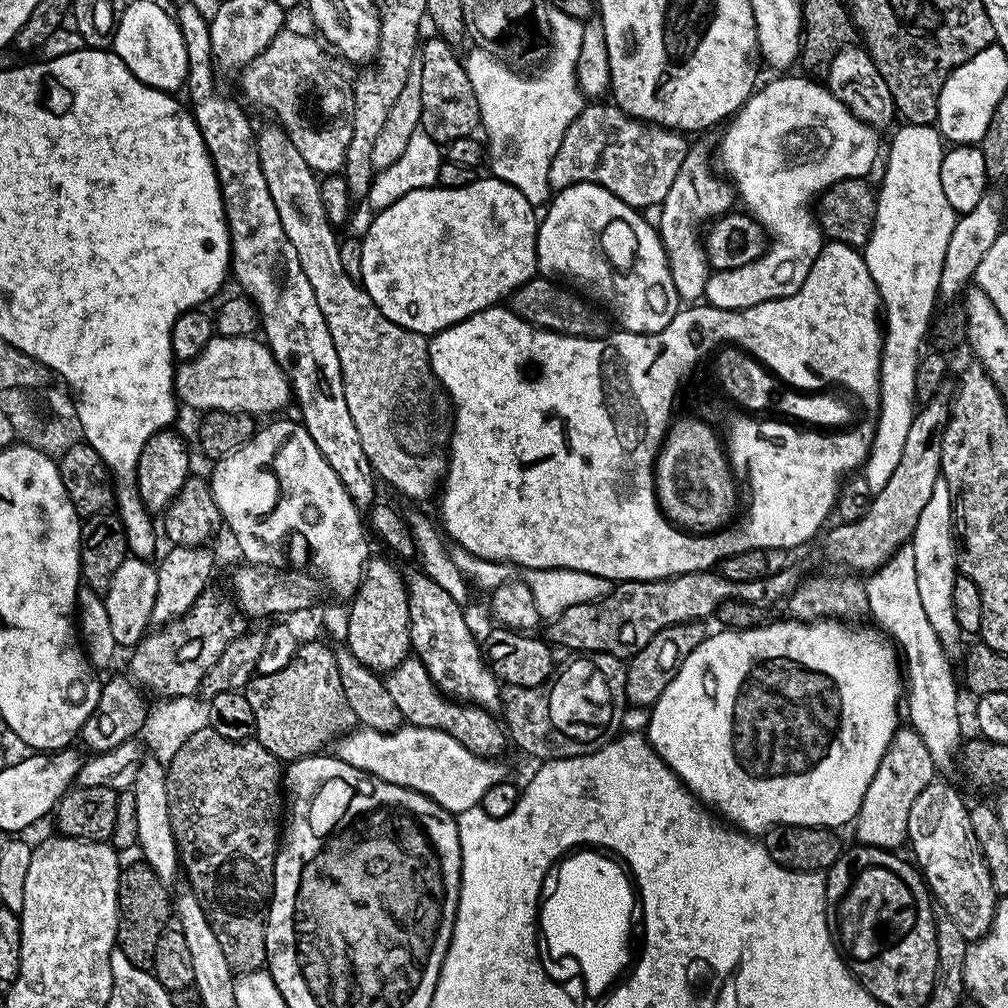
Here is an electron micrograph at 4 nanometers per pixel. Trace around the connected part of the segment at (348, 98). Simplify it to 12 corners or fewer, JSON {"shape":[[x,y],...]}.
{"shape":[[291,30],[243,68],[245,98],[313,172],[339,173],[350,80]]}

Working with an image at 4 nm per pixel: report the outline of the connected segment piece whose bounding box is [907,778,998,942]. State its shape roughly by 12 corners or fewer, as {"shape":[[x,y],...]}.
{"shape":[[933,780],[907,843],[943,915],[969,942],[998,895],[969,805]]}

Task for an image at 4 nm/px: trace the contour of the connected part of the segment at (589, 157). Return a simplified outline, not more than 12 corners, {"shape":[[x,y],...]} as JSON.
{"shape":[[585,103],[550,186],[597,184],[637,210],[663,204],[689,141]]}

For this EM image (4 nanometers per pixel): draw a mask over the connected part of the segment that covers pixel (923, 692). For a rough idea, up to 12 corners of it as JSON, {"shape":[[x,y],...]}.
{"shape":[[914,550],[864,585],[906,673],[907,723],[937,770],[957,763],[958,678],[926,618]]}

